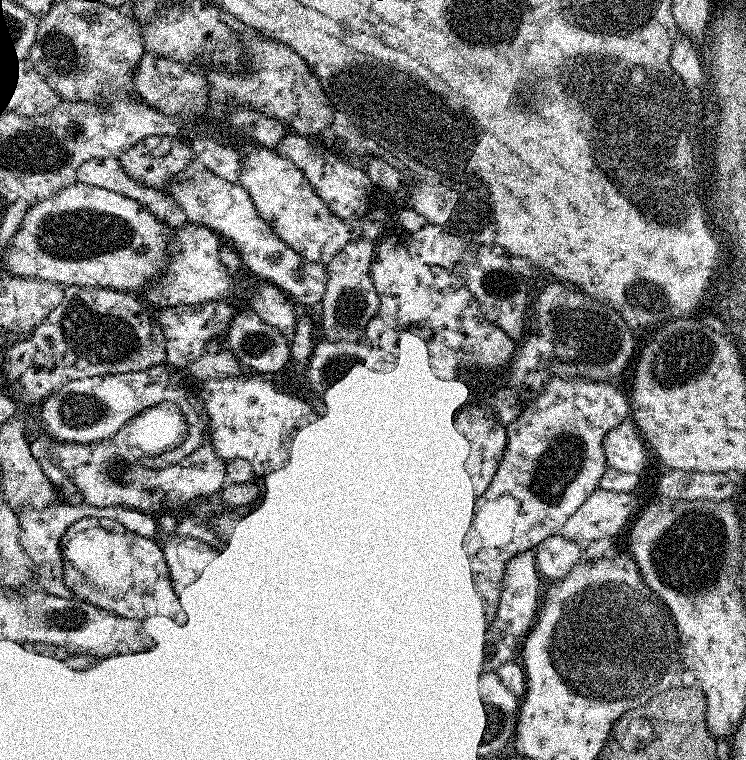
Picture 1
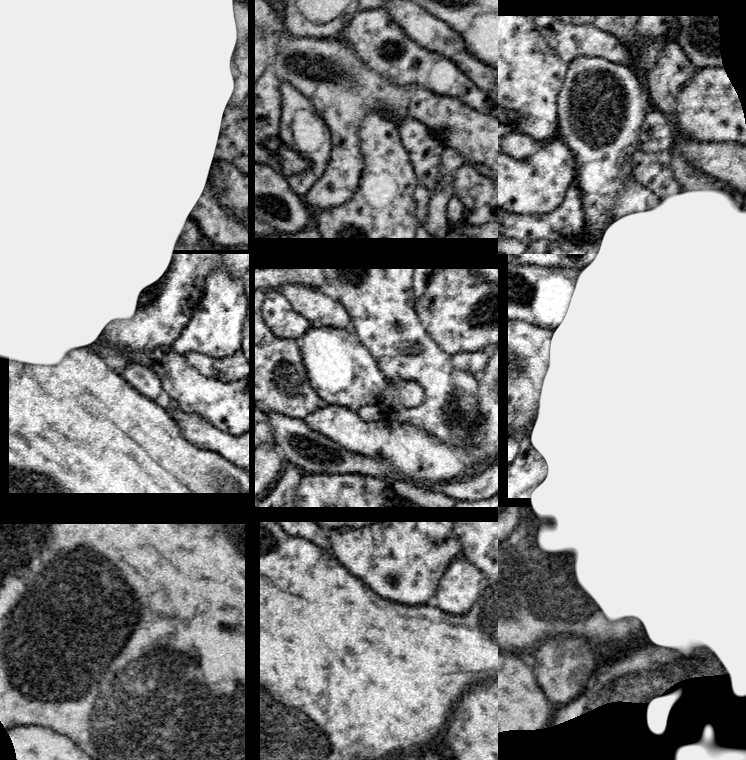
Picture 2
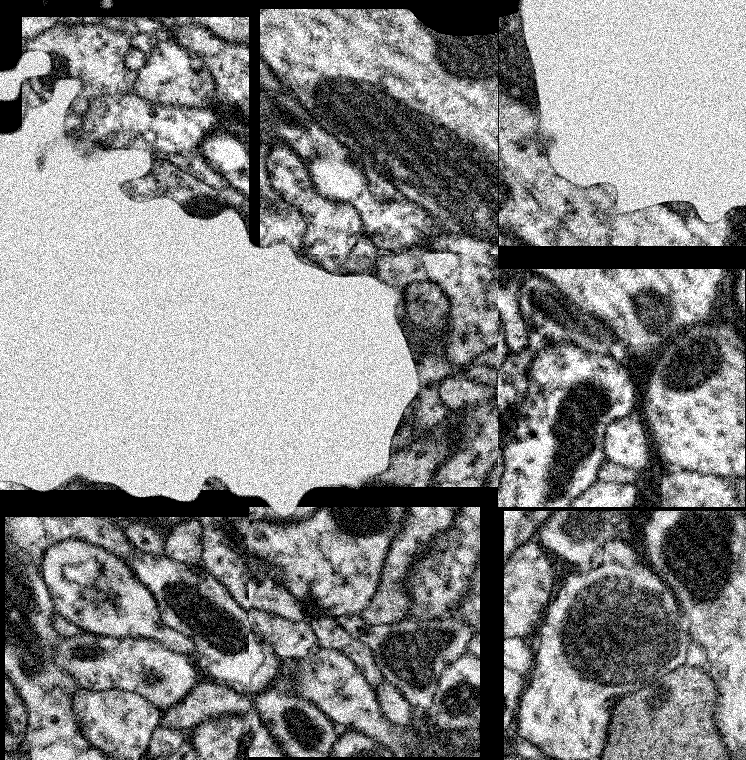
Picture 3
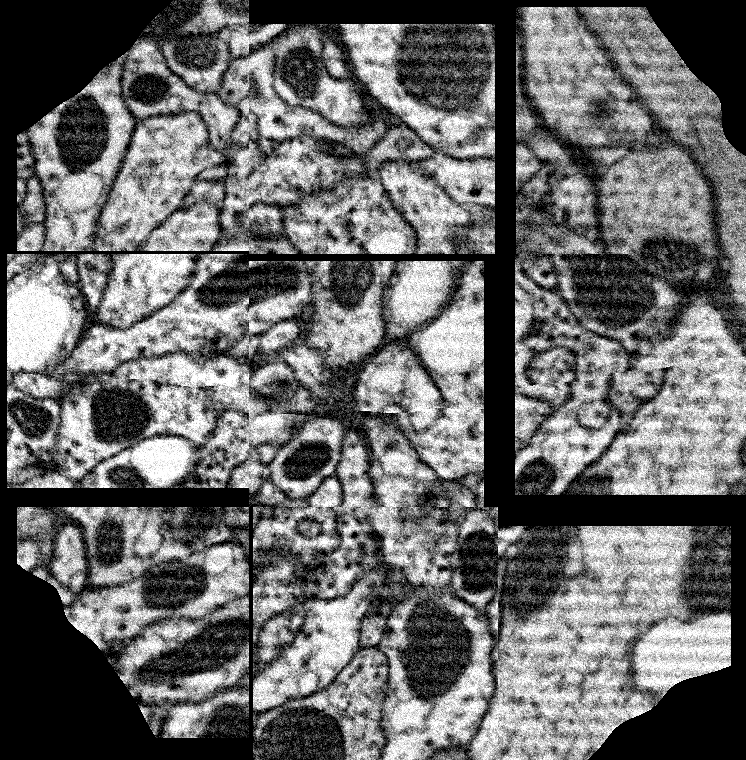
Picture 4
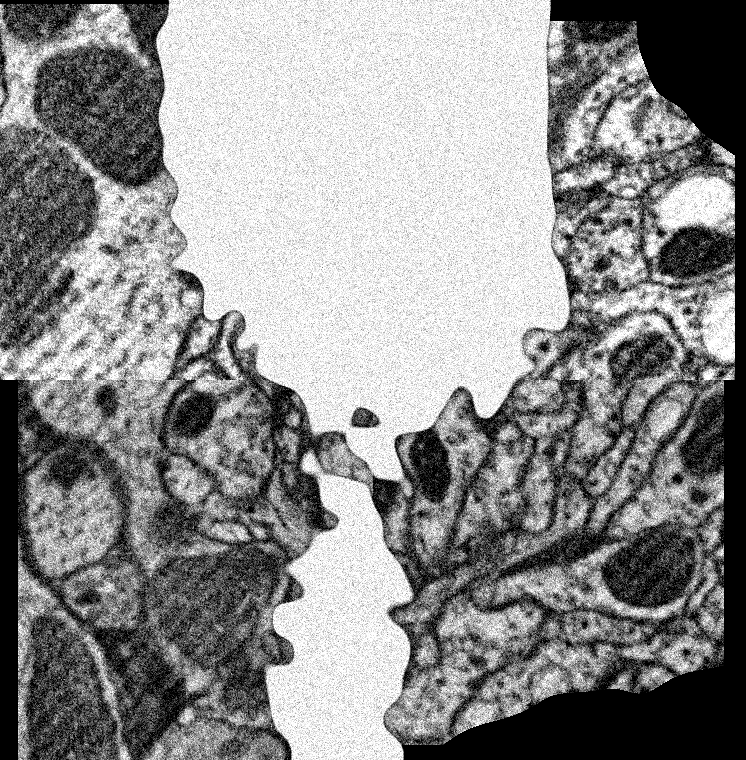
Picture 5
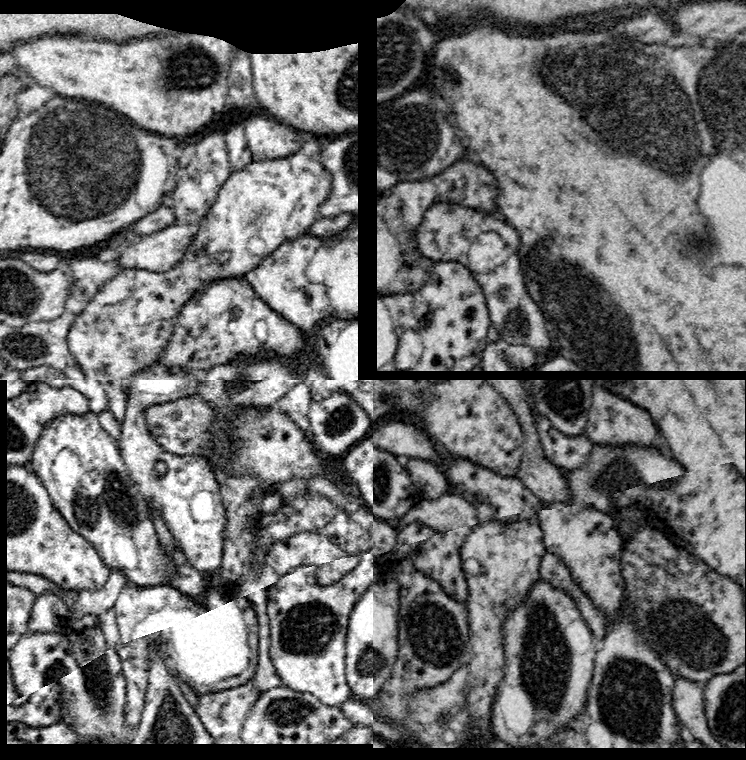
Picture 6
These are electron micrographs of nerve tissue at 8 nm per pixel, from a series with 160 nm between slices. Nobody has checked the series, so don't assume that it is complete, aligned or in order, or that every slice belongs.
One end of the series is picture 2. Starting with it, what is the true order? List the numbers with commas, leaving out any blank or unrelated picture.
2, 5, 3, 1, 6, 4

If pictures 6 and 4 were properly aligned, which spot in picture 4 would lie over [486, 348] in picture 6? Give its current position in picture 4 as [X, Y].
[464, 485]

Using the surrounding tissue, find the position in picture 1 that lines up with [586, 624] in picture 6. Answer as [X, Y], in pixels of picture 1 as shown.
[106, 186]

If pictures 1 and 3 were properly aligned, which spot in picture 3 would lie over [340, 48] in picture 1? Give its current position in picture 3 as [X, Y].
[340, 75]

